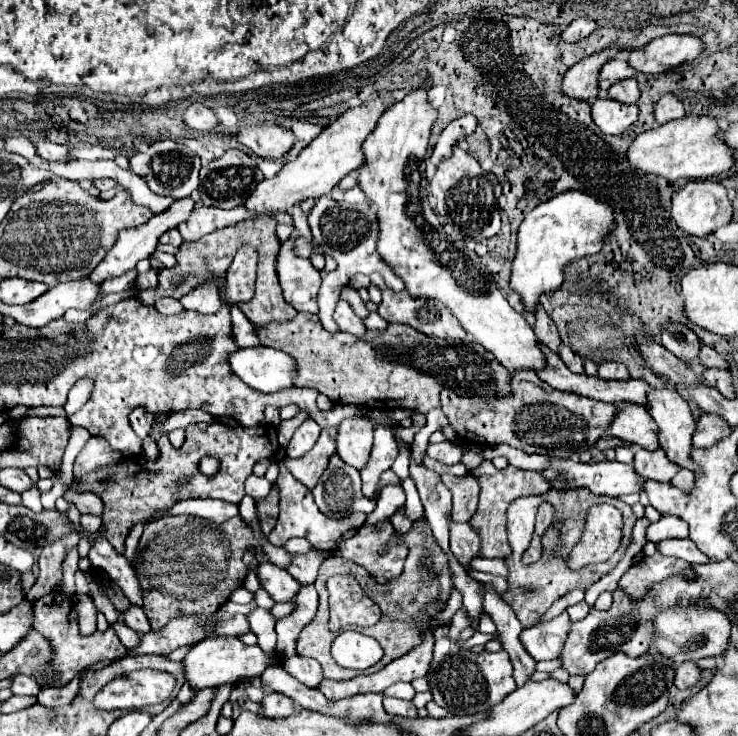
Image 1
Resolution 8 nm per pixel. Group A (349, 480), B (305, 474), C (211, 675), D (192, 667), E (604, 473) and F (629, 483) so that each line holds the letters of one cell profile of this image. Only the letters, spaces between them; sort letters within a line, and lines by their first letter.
A
B
C D
E F

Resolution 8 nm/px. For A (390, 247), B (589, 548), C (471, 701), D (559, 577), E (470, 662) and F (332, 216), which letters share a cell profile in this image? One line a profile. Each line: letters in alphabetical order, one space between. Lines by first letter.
A
B
C E
D
F

